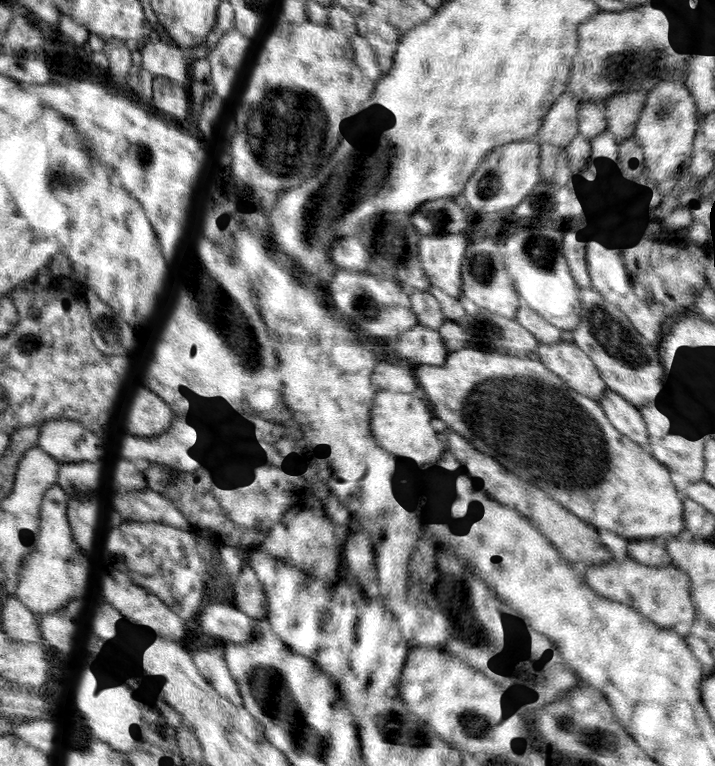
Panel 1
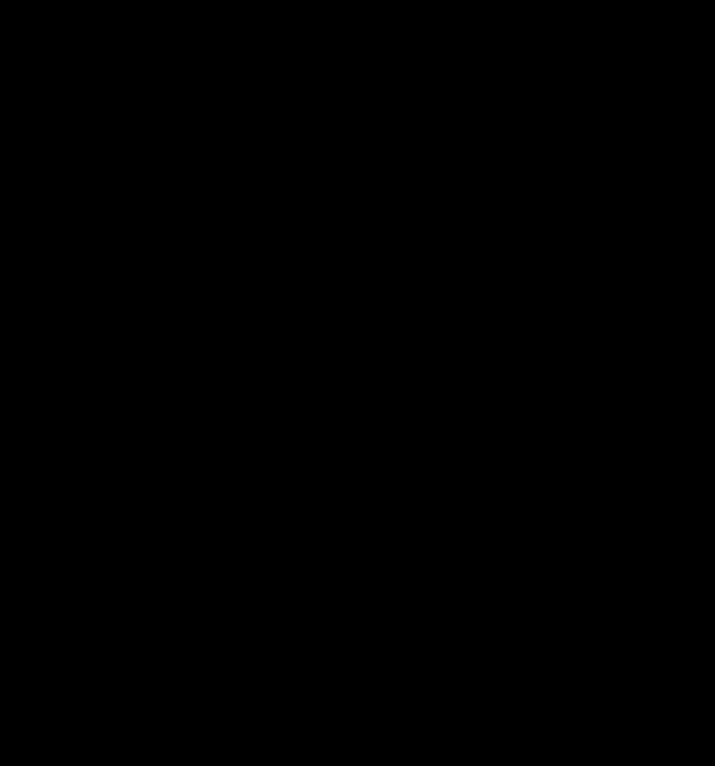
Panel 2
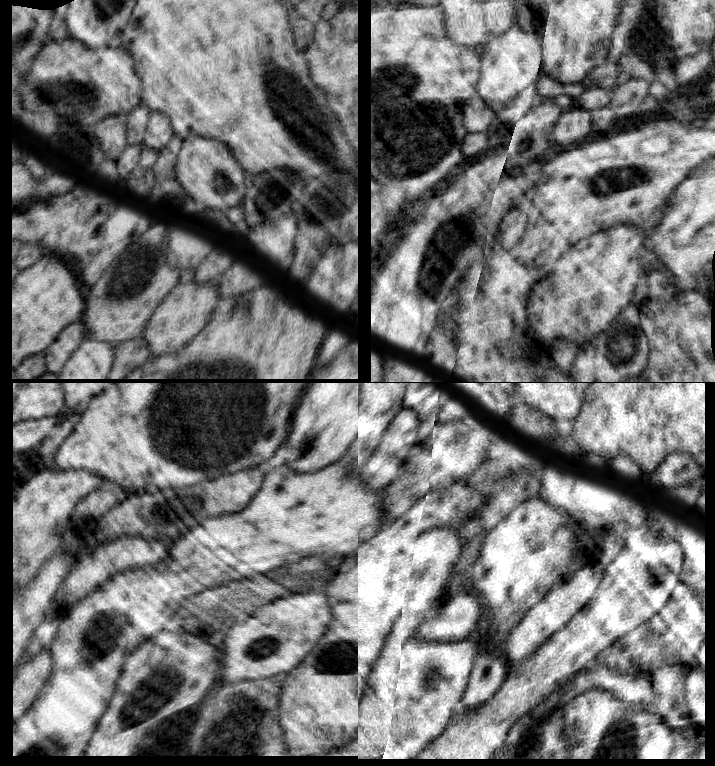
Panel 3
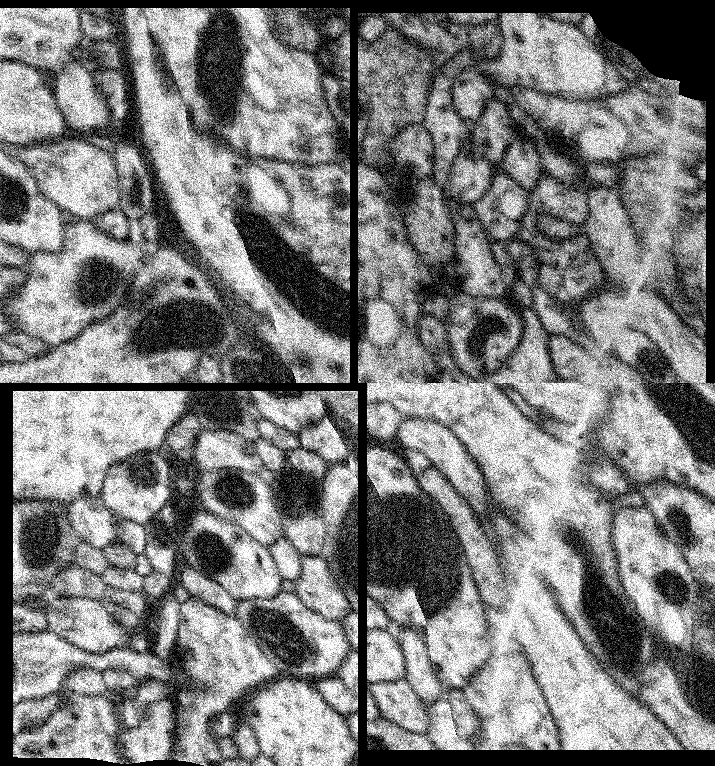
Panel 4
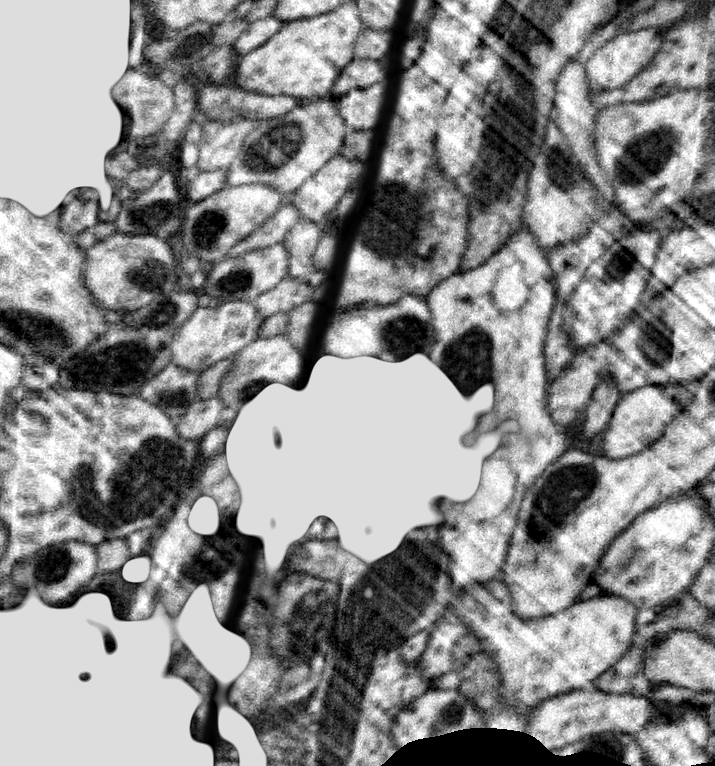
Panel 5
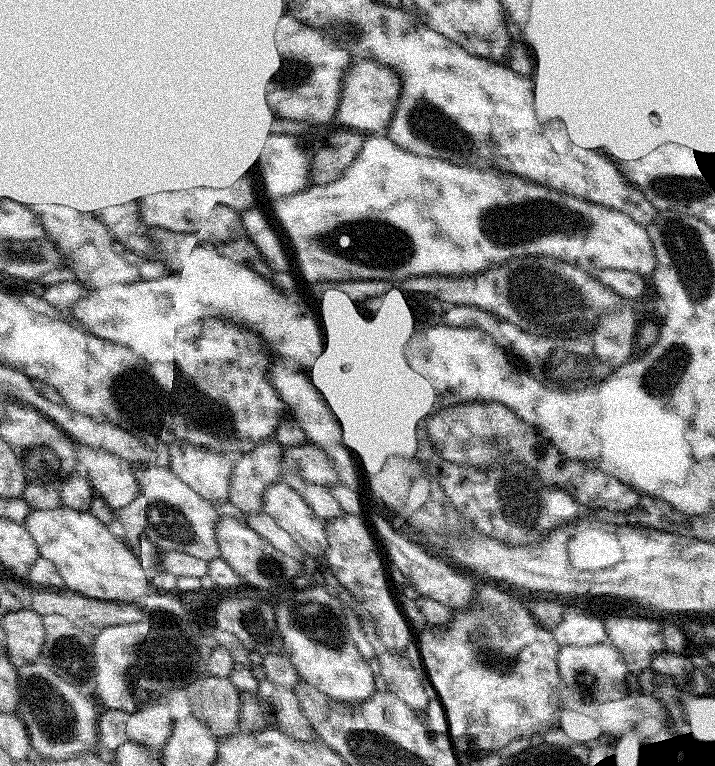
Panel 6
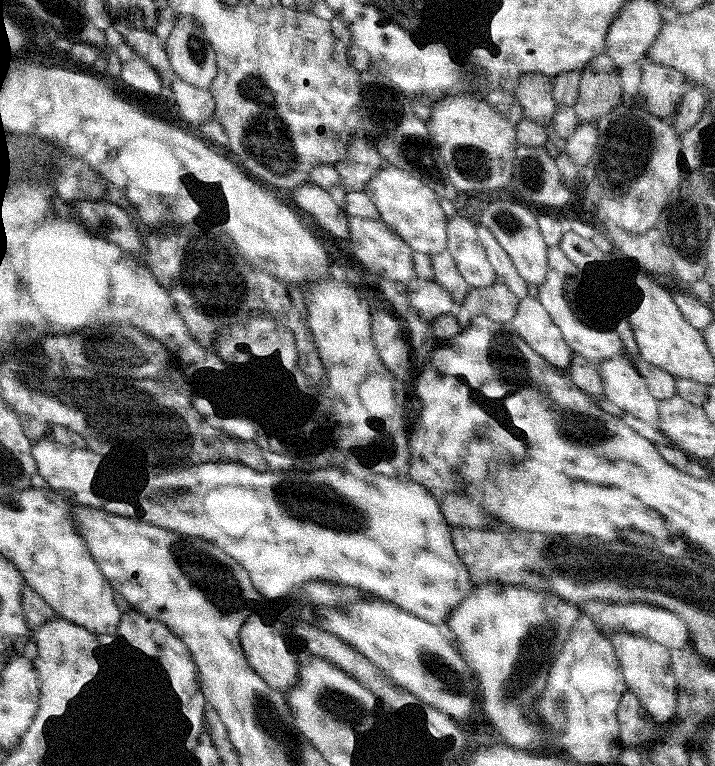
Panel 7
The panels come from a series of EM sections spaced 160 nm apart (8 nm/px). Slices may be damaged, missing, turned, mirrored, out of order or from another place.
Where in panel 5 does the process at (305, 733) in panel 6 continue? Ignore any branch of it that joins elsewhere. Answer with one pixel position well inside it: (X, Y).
(77, 216)

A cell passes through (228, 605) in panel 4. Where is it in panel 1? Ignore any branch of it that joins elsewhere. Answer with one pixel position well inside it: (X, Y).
(575, 247)

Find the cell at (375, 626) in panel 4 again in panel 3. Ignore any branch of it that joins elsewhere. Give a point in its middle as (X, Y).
(129, 355)

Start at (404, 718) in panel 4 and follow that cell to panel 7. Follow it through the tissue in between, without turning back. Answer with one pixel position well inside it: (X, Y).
(685, 423)

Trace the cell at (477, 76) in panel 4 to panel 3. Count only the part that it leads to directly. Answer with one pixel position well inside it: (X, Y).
(676, 470)

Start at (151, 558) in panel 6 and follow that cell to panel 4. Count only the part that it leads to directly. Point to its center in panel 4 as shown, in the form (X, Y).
(294, 725)

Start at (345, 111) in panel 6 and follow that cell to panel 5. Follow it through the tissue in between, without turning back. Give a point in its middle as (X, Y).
(640, 416)

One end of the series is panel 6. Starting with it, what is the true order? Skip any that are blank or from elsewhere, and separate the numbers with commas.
6, 7, 5, 3, 1, 4

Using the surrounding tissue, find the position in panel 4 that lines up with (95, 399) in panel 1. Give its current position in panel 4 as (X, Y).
(417, 107)

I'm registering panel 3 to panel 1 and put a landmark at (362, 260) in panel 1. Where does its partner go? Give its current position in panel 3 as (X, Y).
(334, 246)

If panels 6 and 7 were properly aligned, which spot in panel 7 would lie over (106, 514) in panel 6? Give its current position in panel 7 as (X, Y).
(625, 348)

